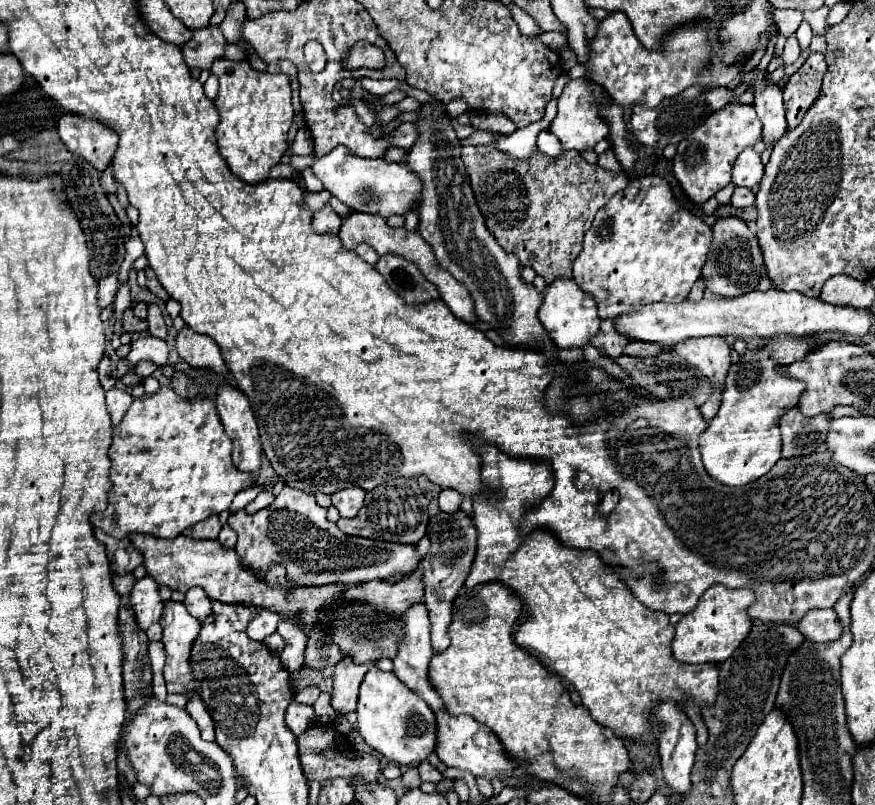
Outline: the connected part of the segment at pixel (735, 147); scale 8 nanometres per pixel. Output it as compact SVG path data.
M730 103L720 113L712 113L704 125L700 125L688 139L680 141L672 171L682 185L684 193L694 203L706 203L710 197L716 195L722 187L730 183L730 171L738 157L738 153L746 147L752 147L756 141L762 139L762 123L752 111L752 105Z

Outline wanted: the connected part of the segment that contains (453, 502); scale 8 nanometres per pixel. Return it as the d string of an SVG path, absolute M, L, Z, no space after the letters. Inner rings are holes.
M444 489L438 497L440 501L440 509L444 513L452 513L452 511L458 511L460 509L460 503L462 503L462 495L456 493L454 489Z

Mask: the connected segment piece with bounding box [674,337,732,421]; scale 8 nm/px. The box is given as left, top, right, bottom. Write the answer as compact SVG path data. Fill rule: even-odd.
M696 337L692 341L684 341L674 345L674 351L684 357L692 367L696 367L714 387L712 397L700 407L700 413L706 417L706 421L712 421L712 417L720 409L722 391L726 385L726 375L730 371L730 347L726 339L722 337Z

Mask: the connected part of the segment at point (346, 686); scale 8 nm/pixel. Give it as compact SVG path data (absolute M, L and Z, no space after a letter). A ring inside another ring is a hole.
M340 661L334 671L334 685L330 695L330 705L338 713L350 713L356 711L356 699L358 699L358 687L366 675L366 671L372 665L356 665L346 661Z

